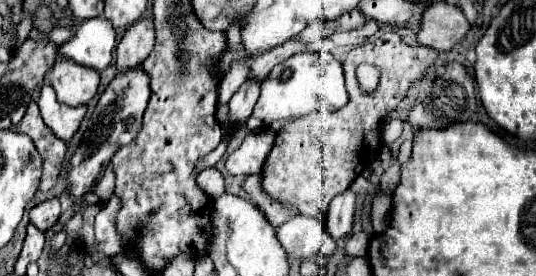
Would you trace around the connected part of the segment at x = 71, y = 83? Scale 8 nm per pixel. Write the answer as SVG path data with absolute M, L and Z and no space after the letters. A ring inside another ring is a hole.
M62 57L58 63L54 63L50 85L54 87L60 103L76 107L88 103L96 95L98 81L100 75L96 69L78 65L76 61Z

